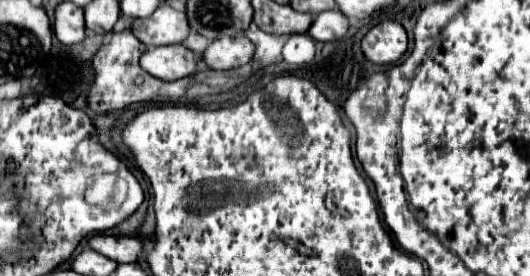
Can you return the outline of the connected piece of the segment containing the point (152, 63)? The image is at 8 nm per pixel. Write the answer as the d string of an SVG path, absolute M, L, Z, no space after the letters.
M167 45L167 47L151 47L145 57L141 57L141 67L153 77L163 81L177 81L181 77L193 77L199 67L199 53L183 47L183 45Z

